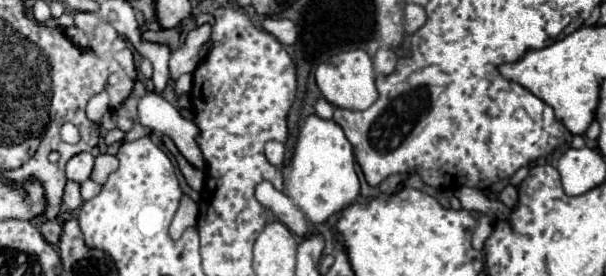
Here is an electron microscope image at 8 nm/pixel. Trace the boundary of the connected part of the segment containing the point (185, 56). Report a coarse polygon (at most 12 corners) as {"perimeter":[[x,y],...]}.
{"perimeter":[[209,24],[189,32],[171,54],[169,80],[193,72],[201,62],[199,48],[211,36]]}

